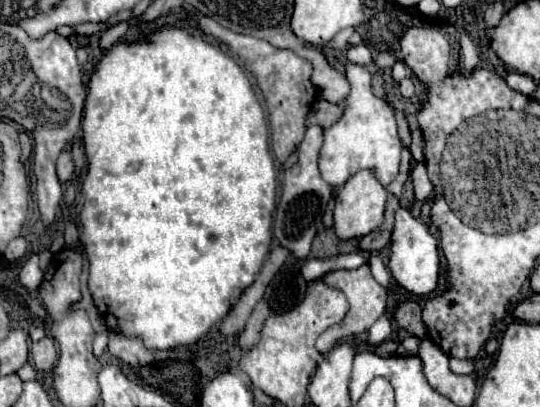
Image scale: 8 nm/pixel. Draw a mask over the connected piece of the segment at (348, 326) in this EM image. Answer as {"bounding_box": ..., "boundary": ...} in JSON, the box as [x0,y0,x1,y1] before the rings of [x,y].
{"bounding_box":[317,264,387,354],"boundary":[[[365,264],[365,266],[359,266],[357,270],[335,270],[335,272],[329,272],[329,274],[325,274],[321,280],[323,280],[325,284],[333,286],[333,288],[343,290],[345,296],[347,296],[347,300],[349,300],[349,306],[351,306],[343,322],[327,328],[327,330],[317,338],[317,350],[319,350],[321,354],[325,354],[325,352],[329,352],[333,346],[337,346],[337,342],[349,340],[349,338],[359,336],[361,332],[369,330],[369,328],[373,326],[373,322],[375,322],[381,314],[385,314],[385,308],[387,308],[387,292],[385,292],[385,288],[383,288],[381,284],[375,282],[375,278],[371,276],[367,264]]]}

